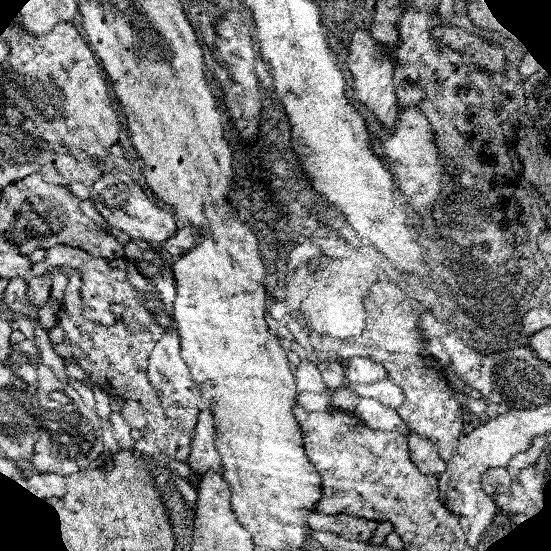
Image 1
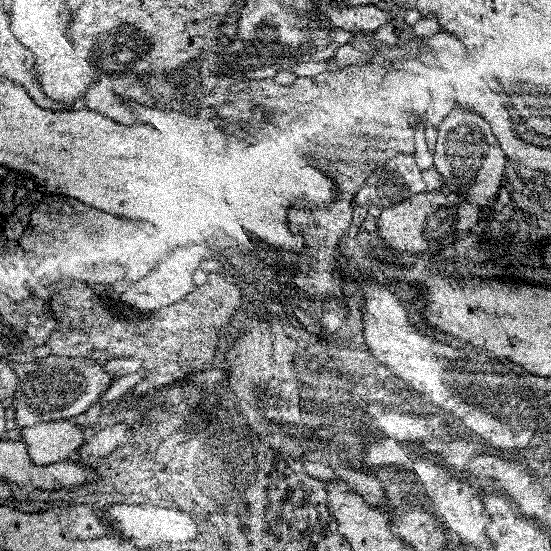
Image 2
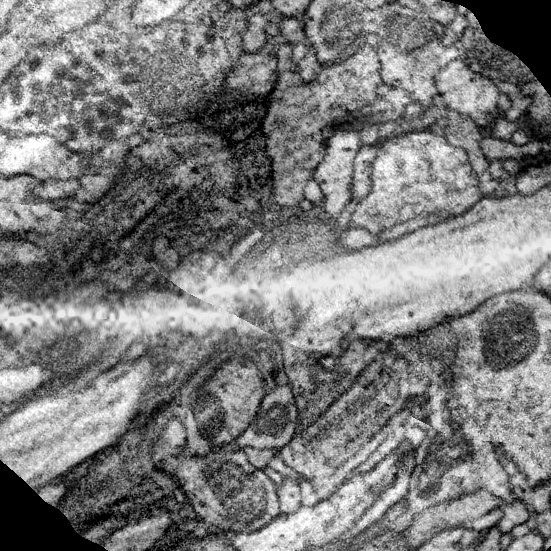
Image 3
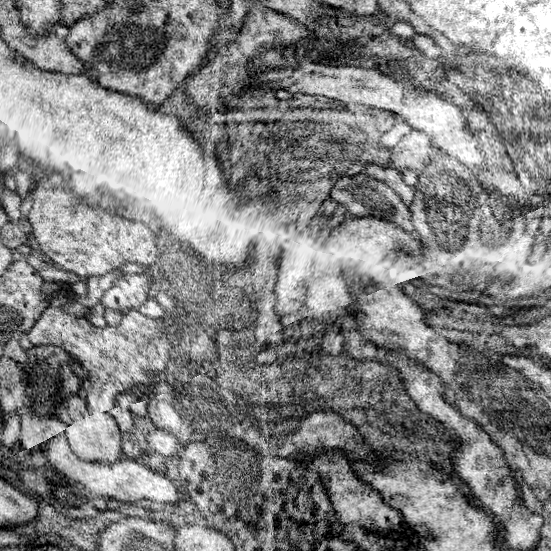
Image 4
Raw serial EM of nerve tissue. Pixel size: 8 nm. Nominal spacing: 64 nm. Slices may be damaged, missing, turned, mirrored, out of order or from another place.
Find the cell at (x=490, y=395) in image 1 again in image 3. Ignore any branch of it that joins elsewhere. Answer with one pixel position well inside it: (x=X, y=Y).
(x=410, y=53)

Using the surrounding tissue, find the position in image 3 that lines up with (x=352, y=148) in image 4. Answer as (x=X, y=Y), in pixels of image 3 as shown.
(x=315, y=442)

